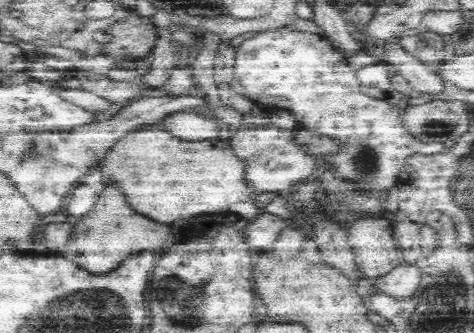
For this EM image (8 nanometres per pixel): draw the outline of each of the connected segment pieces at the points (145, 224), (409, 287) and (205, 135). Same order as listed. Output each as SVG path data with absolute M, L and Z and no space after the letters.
M106 188L106 192L102 192L102 196L98 199L97 205L94 205L92 212L80 219L73 227L68 244L55 254L66 257L83 271L99 277L108 275L126 259L136 257L141 252L151 250L160 253L169 248L189 243L191 238L192 233L188 230L154 224L152 220L138 216L136 212L132 212L128 208L122 192L118 192L116 188Z
M406 262L392 268L384 276L372 280L373 290L385 293L396 299L412 296L418 290L421 280L420 269Z
M190 110L169 115L166 120L162 120L162 126L166 132L170 132L170 136L186 142L218 139L221 128L213 120L191 113Z

